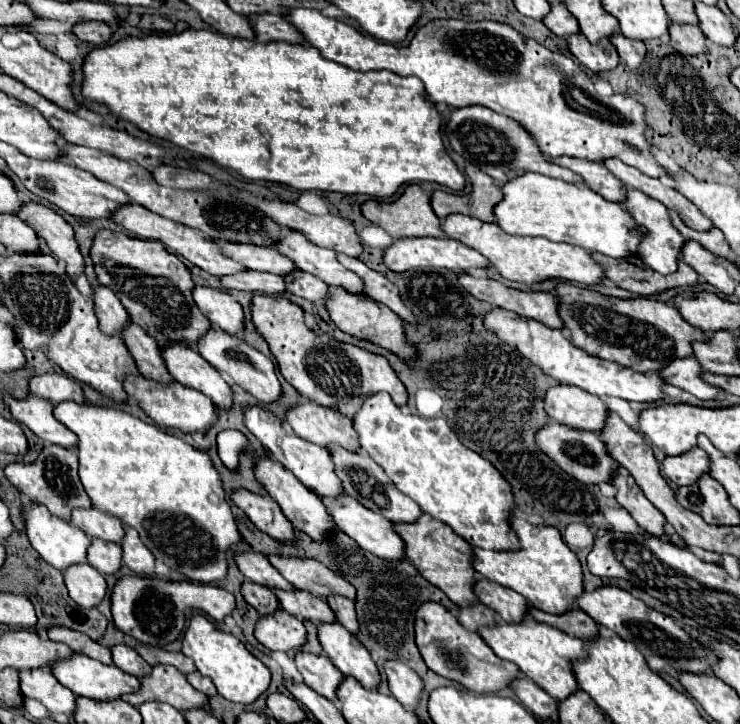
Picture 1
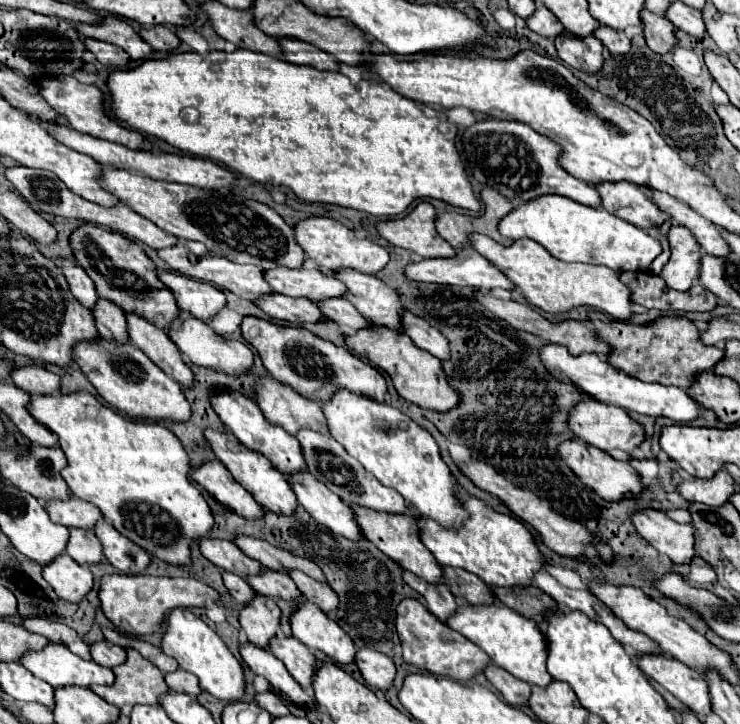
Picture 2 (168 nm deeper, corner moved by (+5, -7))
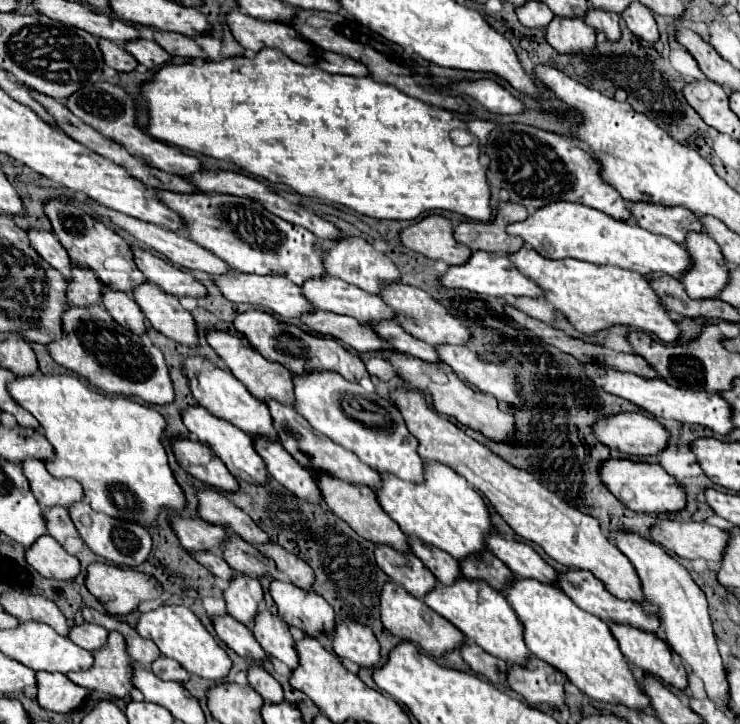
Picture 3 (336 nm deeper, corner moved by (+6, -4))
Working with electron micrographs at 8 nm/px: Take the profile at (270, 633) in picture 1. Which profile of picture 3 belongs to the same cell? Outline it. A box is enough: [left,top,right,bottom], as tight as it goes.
[224,572,264,626]

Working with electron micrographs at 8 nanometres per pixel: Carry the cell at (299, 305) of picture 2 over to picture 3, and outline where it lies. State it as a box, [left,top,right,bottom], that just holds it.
[300,310,390,352]

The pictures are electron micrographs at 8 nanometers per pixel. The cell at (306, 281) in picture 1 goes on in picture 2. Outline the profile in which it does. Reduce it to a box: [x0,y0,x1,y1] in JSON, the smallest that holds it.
[317,299,373,331]

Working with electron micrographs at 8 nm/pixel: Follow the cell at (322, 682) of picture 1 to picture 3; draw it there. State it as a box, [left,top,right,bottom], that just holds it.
[252,608,300,670]

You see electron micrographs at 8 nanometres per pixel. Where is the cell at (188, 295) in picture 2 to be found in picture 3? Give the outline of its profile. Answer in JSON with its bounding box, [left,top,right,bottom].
[132,246,206,298]

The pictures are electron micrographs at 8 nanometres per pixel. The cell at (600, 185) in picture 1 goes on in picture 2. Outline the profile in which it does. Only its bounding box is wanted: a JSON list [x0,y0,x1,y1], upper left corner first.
[597,183,671,231]

